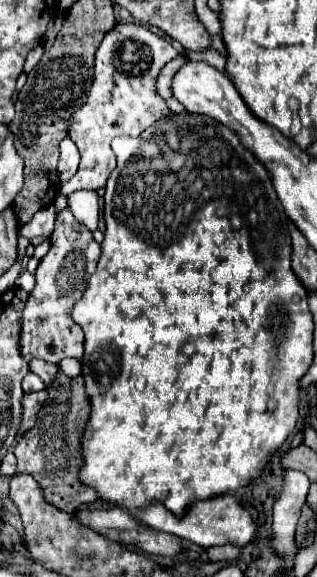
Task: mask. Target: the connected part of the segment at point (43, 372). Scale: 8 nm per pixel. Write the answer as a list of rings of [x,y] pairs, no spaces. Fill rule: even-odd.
[[[34,359],[34,361],[30,361],[30,371],[40,375],[44,379],[44,383],[48,385],[50,379],[54,379],[54,375],[58,373],[58,365],[52,365],[52,363],[42,361],[42,359]]]

